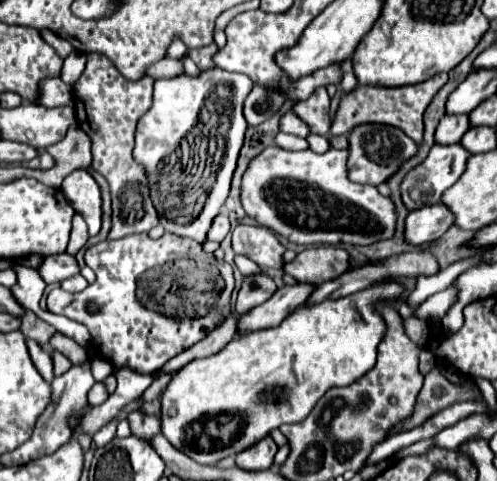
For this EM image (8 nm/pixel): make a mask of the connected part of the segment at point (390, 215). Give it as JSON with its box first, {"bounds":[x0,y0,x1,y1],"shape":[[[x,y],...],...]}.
{"bounds":[241,147,395,245],"shape":[[[267,147],[257,157],[249,161],[247,171],[241,179],[241,205],[245,213],[257,223],[269,227],[281,237],[299,245],[369,245],[379,239],[387,239],[395,229],[395,207],[389,197],[383,197],[373,185],[359,185],[347,179],[347,151],[329,149],[325,153],[315,153],[311,149],[287,151],[281,147]]]}

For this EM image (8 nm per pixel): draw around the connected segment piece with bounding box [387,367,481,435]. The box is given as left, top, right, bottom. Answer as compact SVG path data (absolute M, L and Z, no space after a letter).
M433 367L425 375L425 383L417 395L413 415L397 423L387 435L395 435L395 433L409 431L413 427L419 427L423 421L427 421L429 417L437 415L441 409L453 403L479 401L479 399L481 399L481 389L475 381L471 381L471 385L467 385L467 381L463 385L455 385L437 367Z

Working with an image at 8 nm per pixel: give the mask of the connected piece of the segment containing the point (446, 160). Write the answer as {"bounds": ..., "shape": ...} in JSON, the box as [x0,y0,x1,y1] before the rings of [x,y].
{"bounds":[401,143,469,211],"shape":[[[455,143],[455,145],[433,145],[429,155],[425,157],[425,161],[419,163],[417,167],[413,167],[401,183],[401,199],[403,199],[405,207],[411,211],[411,209],[419,209],[425,205],[439,203],[441,193],[445,189],[449,189],[465,171],[467,159],[469,159],[469,151],[465,151],[459,143]]]}

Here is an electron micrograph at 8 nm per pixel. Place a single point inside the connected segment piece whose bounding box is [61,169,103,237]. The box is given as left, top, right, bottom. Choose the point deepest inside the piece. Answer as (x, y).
(81, 190)

